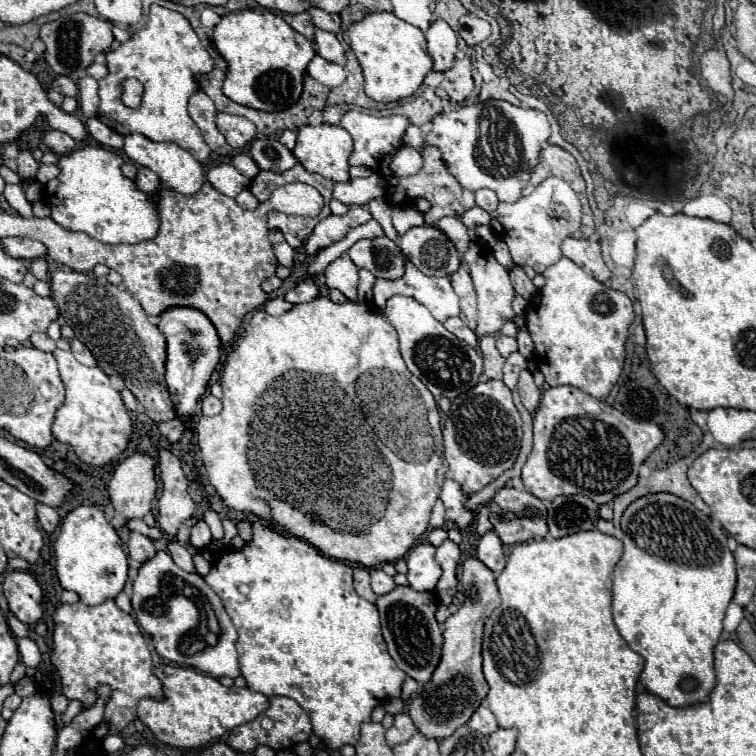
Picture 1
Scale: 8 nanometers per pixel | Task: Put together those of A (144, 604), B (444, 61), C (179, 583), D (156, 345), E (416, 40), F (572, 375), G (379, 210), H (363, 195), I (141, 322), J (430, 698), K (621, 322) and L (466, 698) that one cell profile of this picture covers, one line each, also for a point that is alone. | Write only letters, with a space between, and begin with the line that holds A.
A C
B
D I
E
F K
G
H
J L

